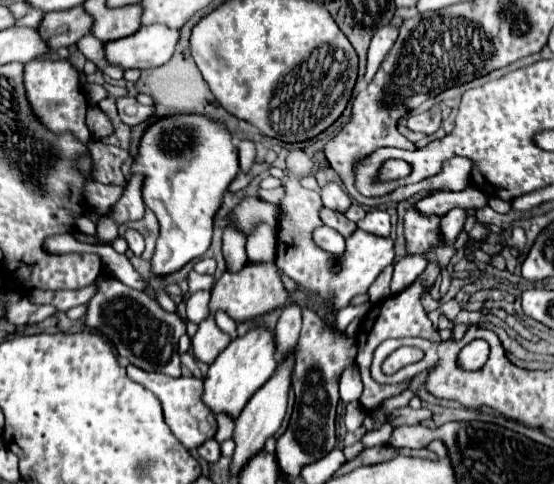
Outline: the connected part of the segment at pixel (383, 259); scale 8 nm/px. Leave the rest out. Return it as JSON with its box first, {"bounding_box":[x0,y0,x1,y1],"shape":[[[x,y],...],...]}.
{"bounding_box":[276,142,394,310],"shape":[[[298,142],[288,146],[288,156],[286,156],[288,180],[284,184],[286,186],[286,196],[280,202],[280,206],[284,210],[284,218],[282,218],[280,228],[278,228],[276,266],[286,276],[290,276],[292,280],[296,280],[302,288],[306,288],[310,292],[316,292],[324,302],[328,302],[332,308],[340,310],[340,308],[346,308],[354,296],[364,294],[370,288],[370,284],[378,278],[378,274],[386,266],[392,264],[392,260],[394,260],[394,248],[392,248],[392,240],[388,238],[390,230],[392,230],[392,224],[390,224],[388,212],[384,212],[384,210],[372,210],[372,212],[368,212],[366,218],[358,222],[358,230],[350,238],[346,238],[346,250],[336,260],[338,270],[334,272],[334,258],[330,254],[326,254],[322,248],[318,248],[312,242],[312,238],[310,238],[312,230],[316,226],[323,225],[319,216],[320,210],[323,207],[320,194],[314,192],[314,190],[306,190],[300,184],[302,176],[312,174],[312,166],[314,166],[312,158],[306,154],[306,150]]]}

